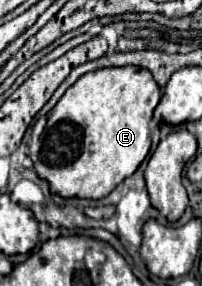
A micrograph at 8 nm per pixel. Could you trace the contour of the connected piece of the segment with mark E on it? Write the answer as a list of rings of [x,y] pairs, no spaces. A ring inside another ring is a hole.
[[[138,66],[102,68],[84,74],[72,84],[58,104],[46,116],[44,134],[30,144],[28,156],[34,162],[36,174],[48,182],[50,192],[62,198],[90,198],[108,196],[126,176],[132,176],[151,148],[149,122],[156,104],[160,102],[160,86],[152,74]]]

